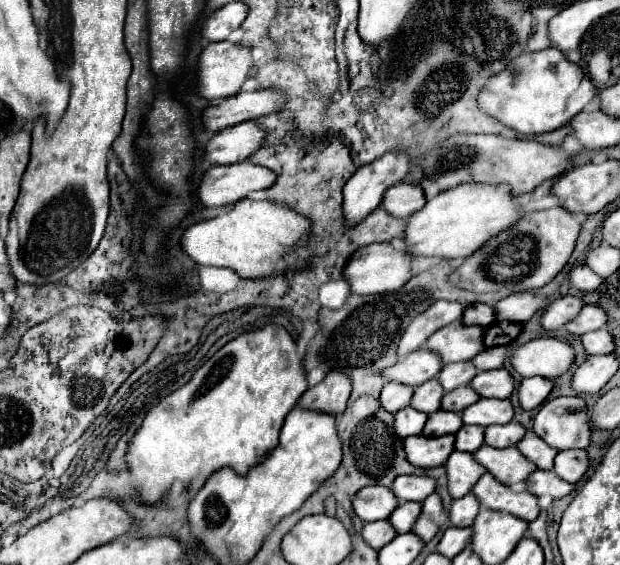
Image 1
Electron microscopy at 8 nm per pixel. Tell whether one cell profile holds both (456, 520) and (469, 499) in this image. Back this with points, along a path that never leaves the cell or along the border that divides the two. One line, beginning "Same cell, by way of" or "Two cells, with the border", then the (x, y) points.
Same cell, by way of (464, 513)

